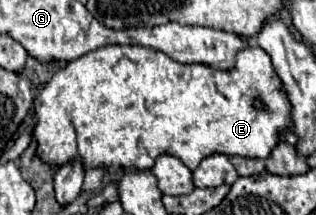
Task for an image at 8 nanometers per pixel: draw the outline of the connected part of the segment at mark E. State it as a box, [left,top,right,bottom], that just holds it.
[33,44,293,170]

